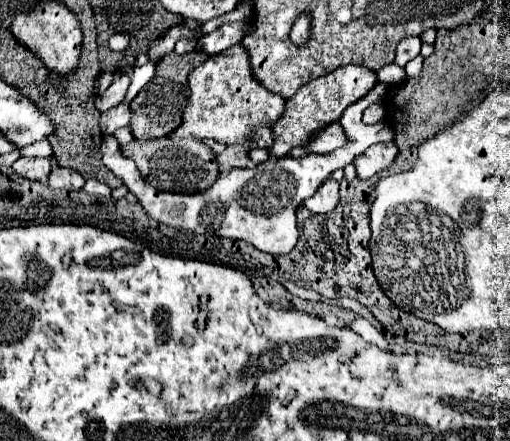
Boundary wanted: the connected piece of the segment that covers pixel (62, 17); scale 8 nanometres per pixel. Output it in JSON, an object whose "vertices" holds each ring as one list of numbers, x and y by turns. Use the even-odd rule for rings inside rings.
{"vertices":[[45,1,45,3,37,5,31,13,17,15,13,19,11,31,17,41,25,43,37,57,41,57,41,61,47,63,49,71,59,73,59,75,67,75,77,69,79,47,81,47,81,39,83,39,81,25,79,25,77,17,63,3]]}

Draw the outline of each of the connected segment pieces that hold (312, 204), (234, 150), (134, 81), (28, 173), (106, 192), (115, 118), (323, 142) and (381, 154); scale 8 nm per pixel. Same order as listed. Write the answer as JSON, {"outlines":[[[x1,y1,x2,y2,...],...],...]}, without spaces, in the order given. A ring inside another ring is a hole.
{"outlines":[[[327,179,327,181,323,181,323,185,315,191,313,197,309,197,309,199,303,201,303,207,309,209,311,213,319,213,319,215,329,213,329,211,333,211,333,209,337,207,337,203,339,203,339,193,337,193,337,191,339,191,339,183,333,181,333,179]],[[229,145,223,153,217,155,217,163,223,169,233,169,233,167,253,167,253,161,249,159,247,151,241,149,241,145]],[[147,61,145,65,141,67,135,67,133,75,131,75,131,85,125,93,125,99,121,103,131,103,131,99,135,99,135,95,153,79,153,73,157,69,157,63,155,61]],[[19,157,13,163,13,171,25,179,41,181,45,183,51,173,51,159,39,159,39,157]],[[89,179,83,189,85,189,87,193,91,193,91,195,97,195,97,197,109,197,109,195,111,195,111,189,109,189,105,183,95,181,95,179]],[[117,105,101,115,101,129,105,133,113,133,125,125,129,125,129,105,125,105,125,107]],[[331,123,329,127,325,127,325,131,321,131,321,135,317,135,317,139,313,139,313,143,309,143,309,147,305,147,309,153,331,153,339,147,345,147,349,143,345,129,341,127,341,123]],[[377,143,371,145,365,153,355,157,355,167,357,167,357,177,359,179,369,179,375,173,383,171,385,167,389,167,397,155,397,145,395,143]]]}

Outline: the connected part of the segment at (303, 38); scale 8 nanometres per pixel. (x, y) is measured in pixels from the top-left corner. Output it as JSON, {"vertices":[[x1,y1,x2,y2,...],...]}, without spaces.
{"vertices":[[305,11,297,17,291,29,291,41,293,43,309,43,311,39,311,29,313,29,313,17]]}

